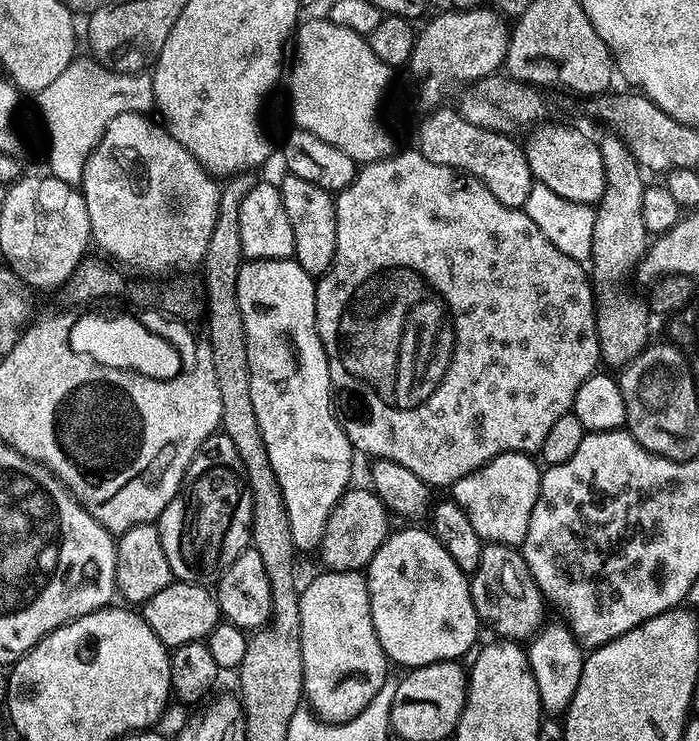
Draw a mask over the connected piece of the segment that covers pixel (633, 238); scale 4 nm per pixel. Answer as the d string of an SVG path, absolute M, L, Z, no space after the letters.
M614 134L605 137L599 143L603 158L604 190L595 207L590 279L596 297L596 333L600 343L600 358L605 365L609 364L609 369L620 370L650 343L650 309L641 297L639 300L631 296L624 285L624 279L637 271L644 253L648 251L650 233L642 218L642 198L646 187L646 182L642 180L643 169L620 139Z

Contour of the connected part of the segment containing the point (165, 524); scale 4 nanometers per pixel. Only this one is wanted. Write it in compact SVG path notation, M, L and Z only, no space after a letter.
M214 434L202 442L196 451L195 458L184 472L184 481L174 494L174 498L162 510L158 521L162 550L166 550L166 562L170 562L170 570L177 581L186 584L211 585L219 581L229 566L248 547L252 538L252 495L248 489L246 470L242 466L242 458L238 458L238 450L234 450L234 442L223 434Z

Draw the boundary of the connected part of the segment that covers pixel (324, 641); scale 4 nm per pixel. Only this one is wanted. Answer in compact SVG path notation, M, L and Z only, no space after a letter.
M321 571L321 576L316 576L308 585L303 585L300 593L300 649L302 650L302 678L304 679L304 700L307 707L315 712L321 720L330 724L345 724L347 720L353 718L362 710L366 710L366 706L370 706L370 702L374 698L374 694L378 694L378 690L384 685L384 681L389 679L390 661L388 655L382 650L382 646L376 637L374 630L374 622L370 614L370 594L368 593L368 581L363 571L358 572L329 572Z

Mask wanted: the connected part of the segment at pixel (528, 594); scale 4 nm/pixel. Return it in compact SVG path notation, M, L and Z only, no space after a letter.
M485 543L482 562L478 562L478 570L471 573L470 587L476 616L485 629L493 628L497 637L528 642L545 623L546 601L538 590L538 582L534 582L519 547Z

